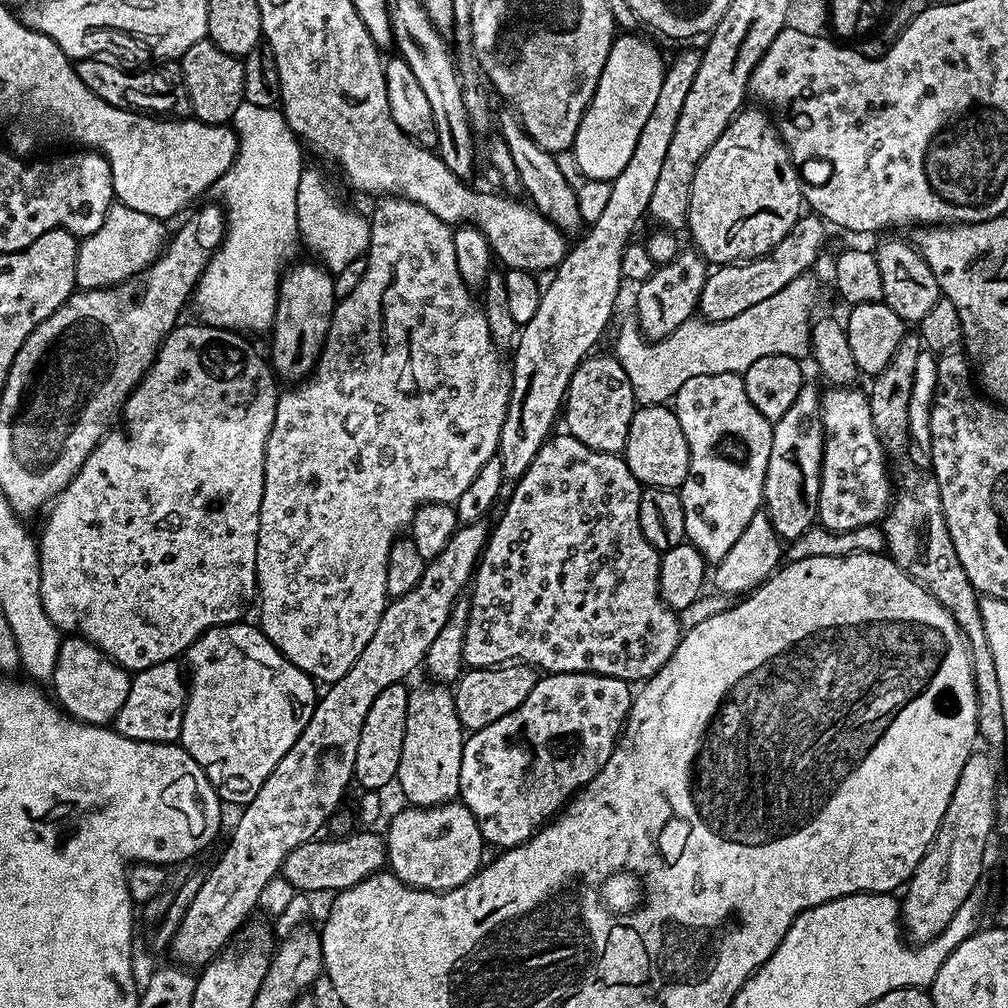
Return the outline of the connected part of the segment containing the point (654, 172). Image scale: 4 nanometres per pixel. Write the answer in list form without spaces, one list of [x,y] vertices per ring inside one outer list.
[[[694,50],[694,52],[680,52],[664,69],[664,77],[662,78],[662,90],[658,93],[658,99],[654,101],[654,111],[650,113],[650,118],[646,118],[646,126],[642,126],[642,134],[638,134],[638,146],[634,146],[634,154],[630,154],[630,162],[626,162],[626,166],[622,170],[622,174],[618,174],[618,178],[611,180],[610,198],[606,203],[606,207],[602,210],[602,214],[599,215],[598,220],[590,224],[588,233],[585,231],[583,235],[579,237],[580,241],[573,243],[569,247],[568,252],[562,258],[562,262],[551,273],[550,279],[552,281],[549,284],[543,285],[540,293],[540,301],[538,302],[538,311],[534,313],[534,318],[530,318],[530,322],[526,322],[522,325],[518,332],[518,339],[515,341],[514,349],[516,353],[510,356],[510,367],[512,370],[512,393],[510,394],[510,402],[508,403],[508,409],[506,410],[506,418],[502,424],[500,446],[498,451],[498,458],[502,462],[502,474],[505,481],[515,482],[519,480],[522,474],[526,474],[526,470],[530,466],[530,462],[534,462],[534,454],[538,454],[538,450],[544,447],[545,440],[549,436],[553,435],[554,429],[552,428],[562,416],[562,409],[564,407],[564,396],[568,393],[568,387],[570,386],[570,378],[574,374],[574,370],[579,366],[582,361],[590,355],[593,351],[592,348],[600,340],[600,335],[608,328],[608,323],[612,320],[612,311],[616,308],[616,299],[620,296],[620,284],[622,285],[622,250],[633,239],[632,236],[636,232],[636,227],[640,224],[640,219],[645,219],[648,216],[648,207],[650,206],[650,197],[654,194],[654,186],[658,182],[658,177],[662,171],[662,162],[666,158],[666,150],[670,146],[670,138],[674,138],[674,126],[678,126],[678,114],[682,114],[682,106],[686,103],[686,94],[690,94],[690,85],[694,83],[694,77],[698,74],[698,66],[700,65],[700,52]]]

